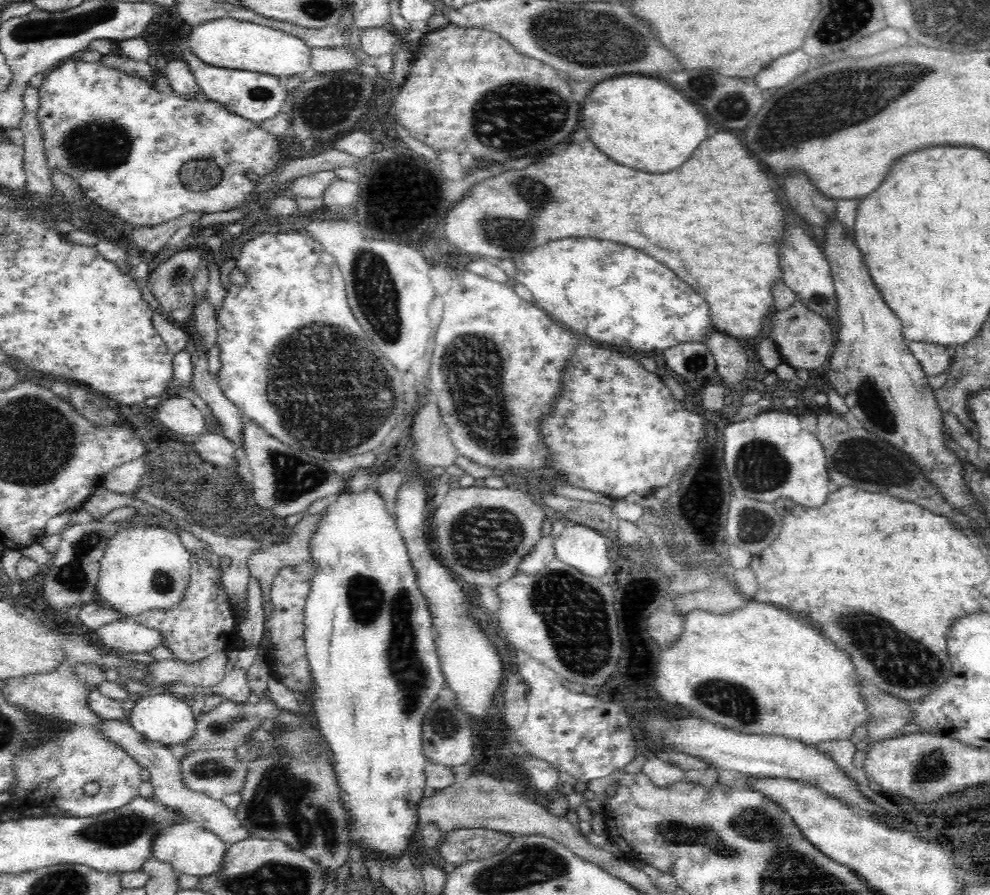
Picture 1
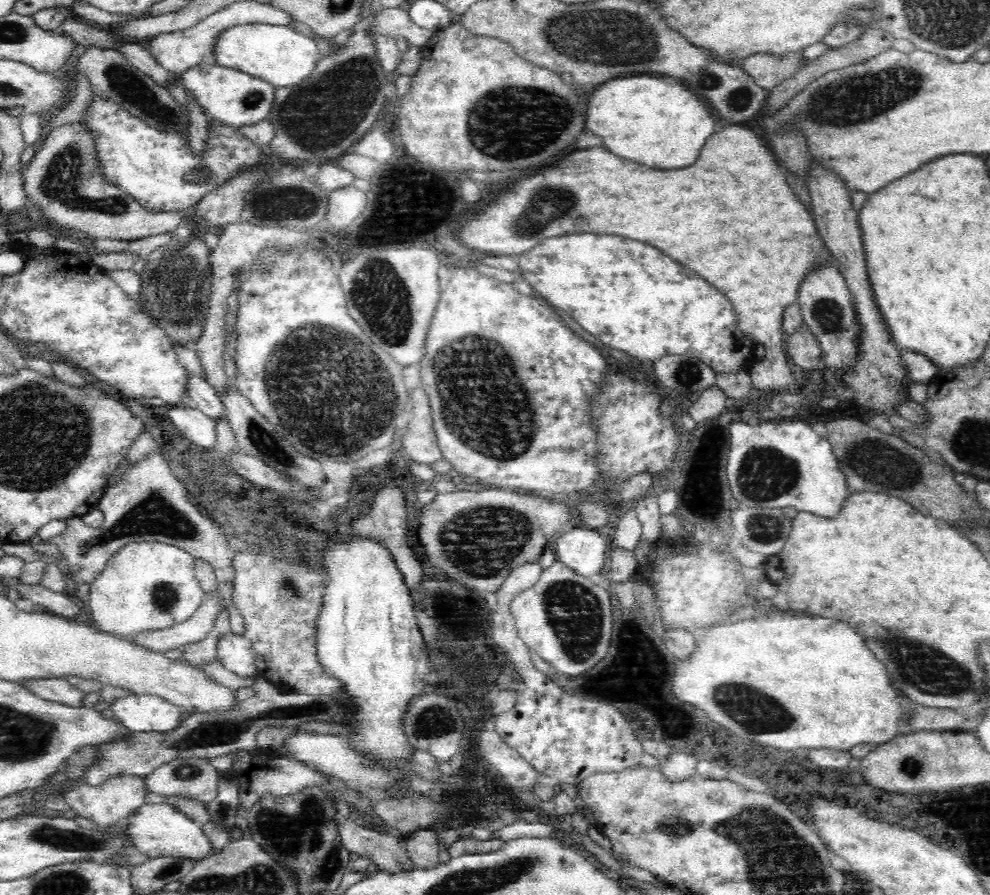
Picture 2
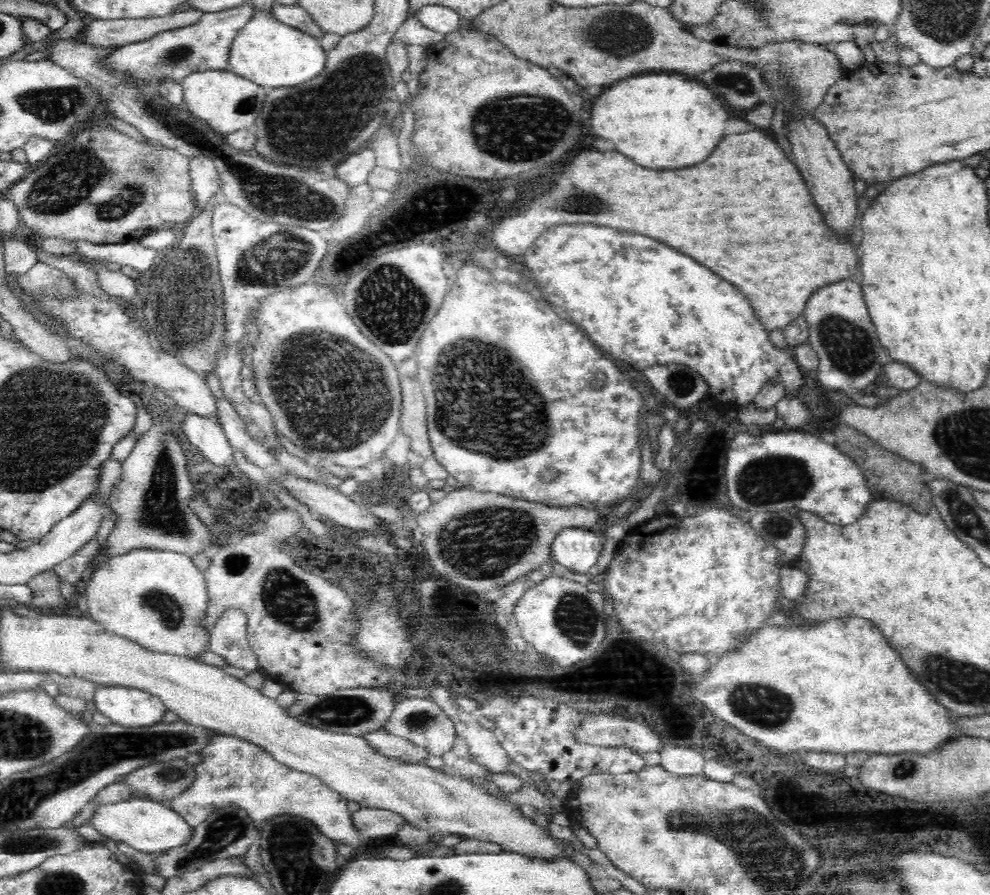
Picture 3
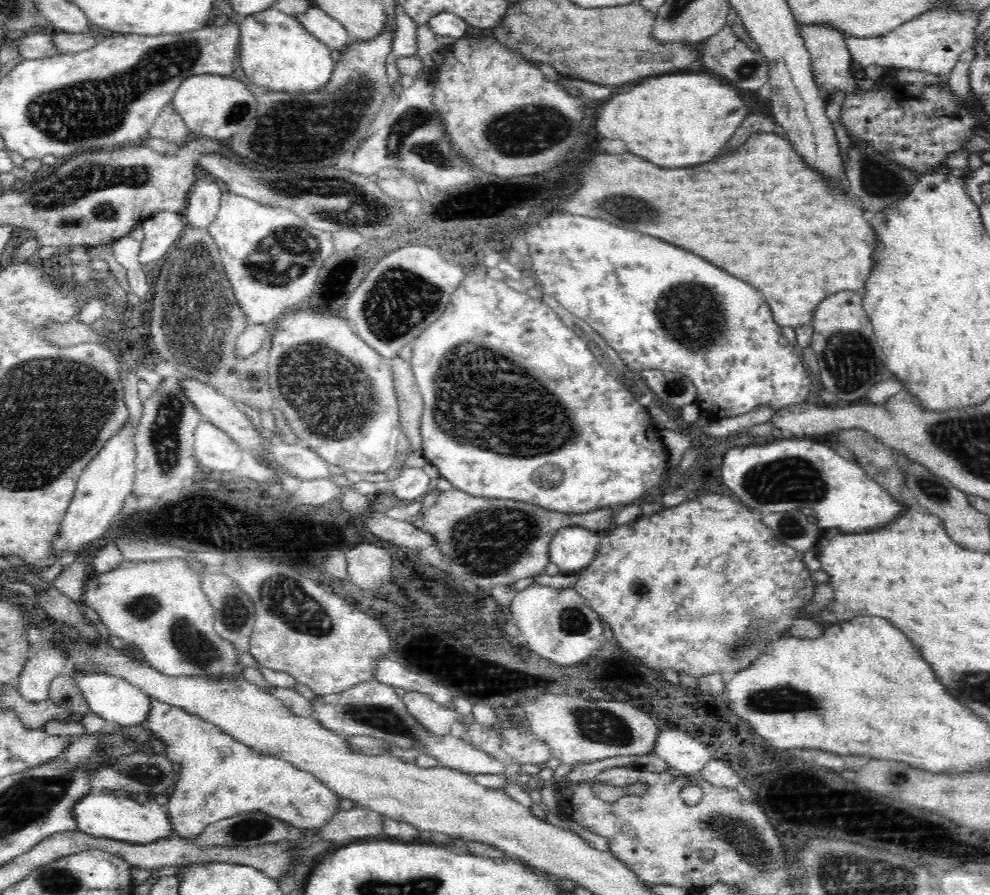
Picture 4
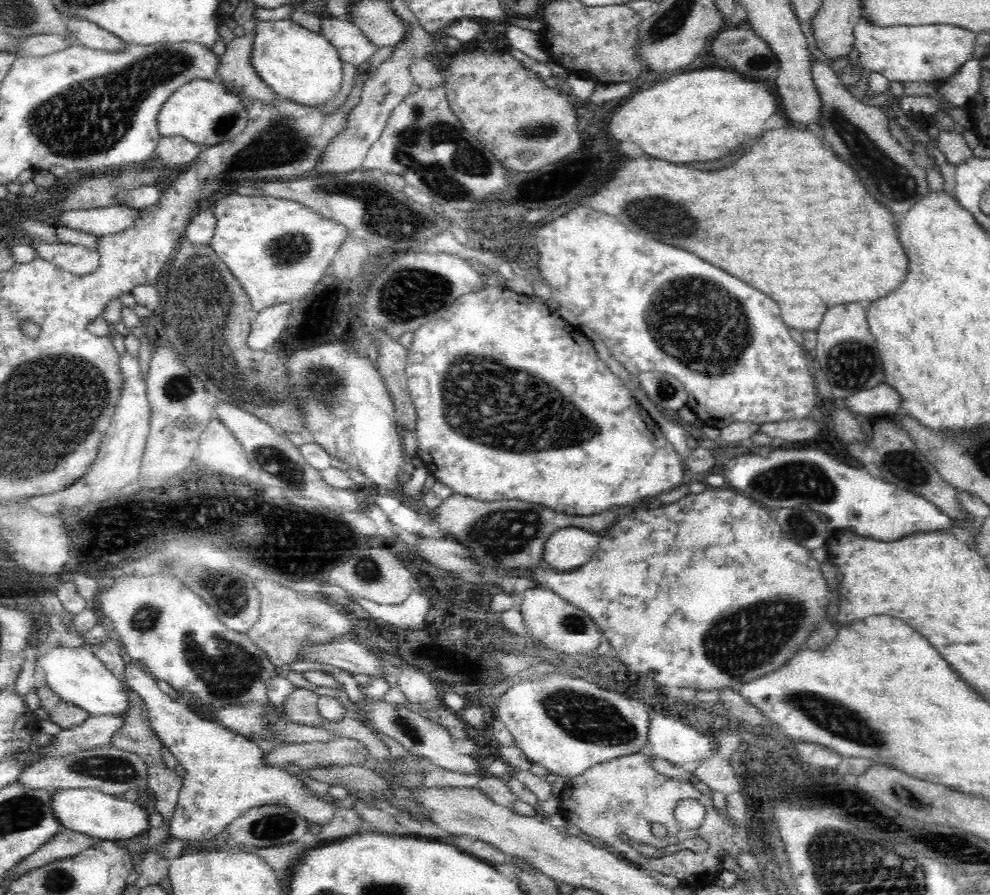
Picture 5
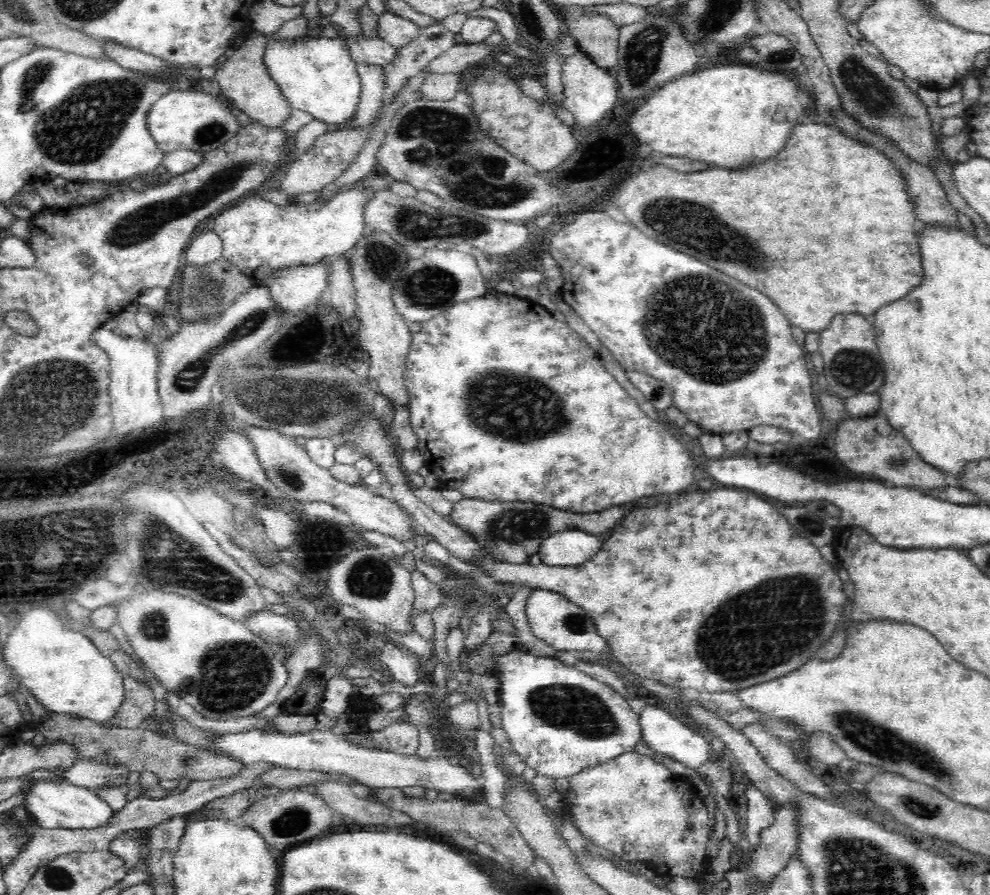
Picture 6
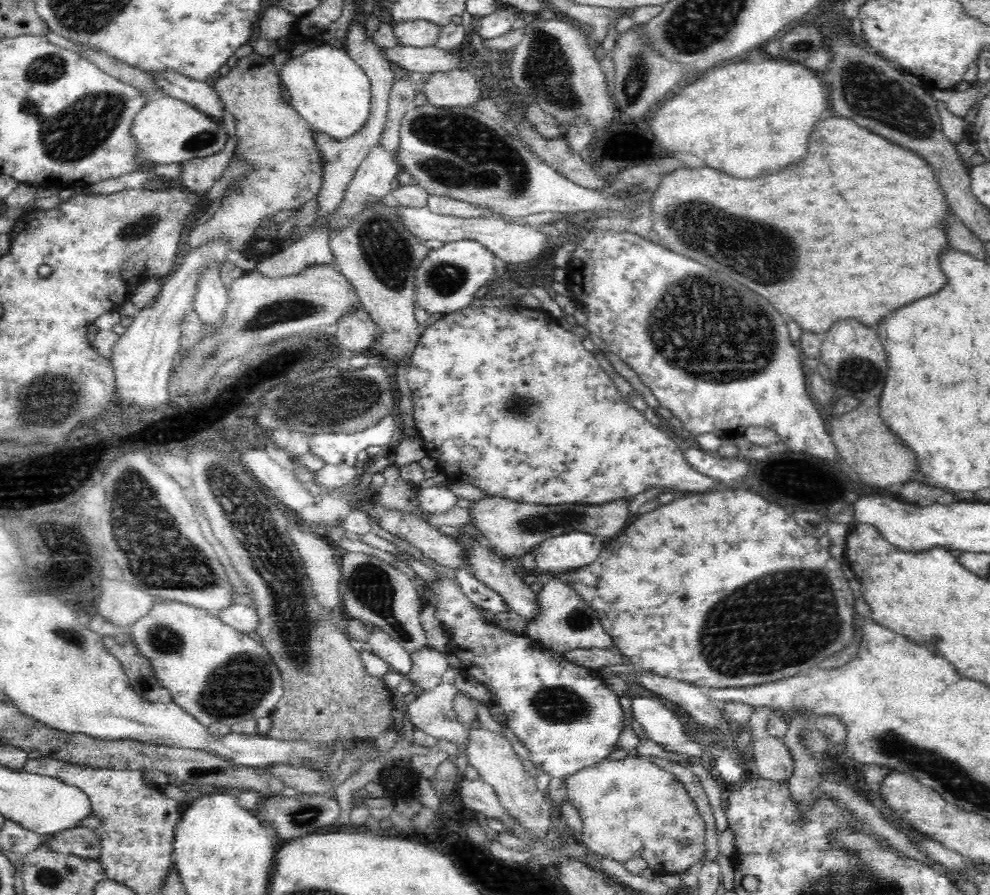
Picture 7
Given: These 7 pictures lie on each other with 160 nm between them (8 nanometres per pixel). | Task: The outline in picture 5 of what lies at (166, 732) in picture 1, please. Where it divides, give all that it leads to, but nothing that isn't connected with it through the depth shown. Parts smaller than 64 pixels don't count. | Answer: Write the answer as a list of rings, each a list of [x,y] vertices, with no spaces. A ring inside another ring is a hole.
[[[88,645],[78,648],[66,648],[66,646],[54,646],[44,655],[37,657],[38,668],[44,672],[44,682],[64,701],[74,704],[82,710],[86,710],[90,717],[102,715],[124,715],[129,708],[128,696],[122,681],[114,676],[114,673],[106,667],[98,656],[94,655],[93,648]]]

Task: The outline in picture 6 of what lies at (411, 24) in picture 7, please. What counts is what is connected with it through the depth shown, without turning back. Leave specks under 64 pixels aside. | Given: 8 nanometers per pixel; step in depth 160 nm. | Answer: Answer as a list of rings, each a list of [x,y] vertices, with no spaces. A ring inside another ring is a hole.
[[[388,10],[379,17],[378,31],[379,38],[398,49],[415,42],[421,34],[420,26],[414,24],[412,20],[396,16]]]

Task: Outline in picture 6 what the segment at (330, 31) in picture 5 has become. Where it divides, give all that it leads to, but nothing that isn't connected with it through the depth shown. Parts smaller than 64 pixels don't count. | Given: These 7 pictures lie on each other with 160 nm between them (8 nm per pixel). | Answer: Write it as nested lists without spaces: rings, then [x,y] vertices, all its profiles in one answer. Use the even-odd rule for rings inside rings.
[[[342,35],[349,47],[353,63],[368,63],[380,66],[392,64],[399,58],[399,49],[382,38],[346,37]]]

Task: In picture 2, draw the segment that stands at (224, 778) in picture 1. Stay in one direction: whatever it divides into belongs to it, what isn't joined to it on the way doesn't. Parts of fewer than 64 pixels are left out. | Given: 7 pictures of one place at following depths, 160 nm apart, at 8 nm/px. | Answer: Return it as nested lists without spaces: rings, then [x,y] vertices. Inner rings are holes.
[[[177,758],[145,776],[147,790],[162,796],[210,802],[216,798],[222,774],[208,763],[208,758]]]

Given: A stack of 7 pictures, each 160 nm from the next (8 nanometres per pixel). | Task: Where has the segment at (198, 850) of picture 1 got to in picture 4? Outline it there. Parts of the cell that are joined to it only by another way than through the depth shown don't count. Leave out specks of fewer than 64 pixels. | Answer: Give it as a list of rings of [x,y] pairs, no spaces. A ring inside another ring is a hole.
[[[93,791],[80,797],[80,800],[73,804],[73,815],[77,824],[76,830],[105,839],[148,844],[159,838],[174,835],[166,809],[153,798],[133,800],[126,794],[118,796]]]

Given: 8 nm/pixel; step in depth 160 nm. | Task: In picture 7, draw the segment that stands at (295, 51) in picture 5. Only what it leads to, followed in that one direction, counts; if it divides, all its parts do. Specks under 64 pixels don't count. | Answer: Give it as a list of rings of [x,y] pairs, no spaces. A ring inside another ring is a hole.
[[[325,43],[314,46],[302,56],[291,57],[288,63],[282,64],[280,73],[280,80],[290,94],[292,108],[315,130],[340,141],[352,138],[366,124],[370,116],[371,83],[363,68],[347,54],[345,48],[332,48]]]

